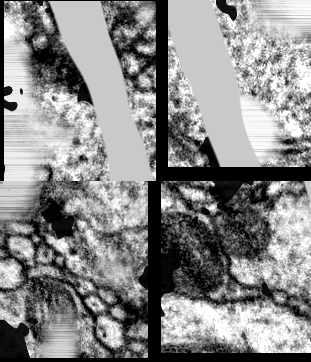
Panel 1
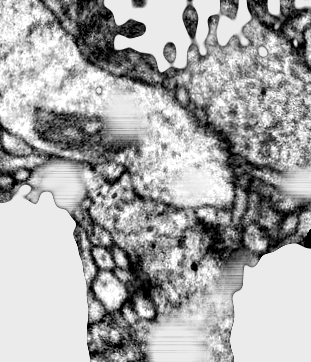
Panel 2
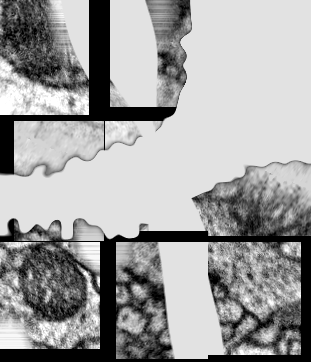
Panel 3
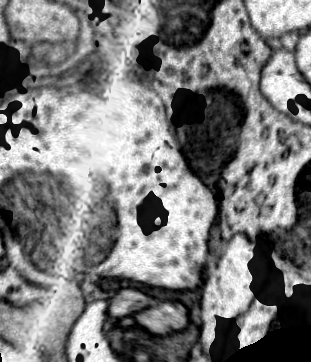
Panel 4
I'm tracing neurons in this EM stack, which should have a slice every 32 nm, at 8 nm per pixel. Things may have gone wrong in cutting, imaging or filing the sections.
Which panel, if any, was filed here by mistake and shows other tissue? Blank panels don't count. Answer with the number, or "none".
4

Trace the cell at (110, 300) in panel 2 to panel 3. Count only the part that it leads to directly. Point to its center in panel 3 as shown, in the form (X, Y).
(128, 320)

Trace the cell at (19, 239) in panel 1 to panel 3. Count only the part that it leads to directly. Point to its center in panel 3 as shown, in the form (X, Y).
(55, 230)

